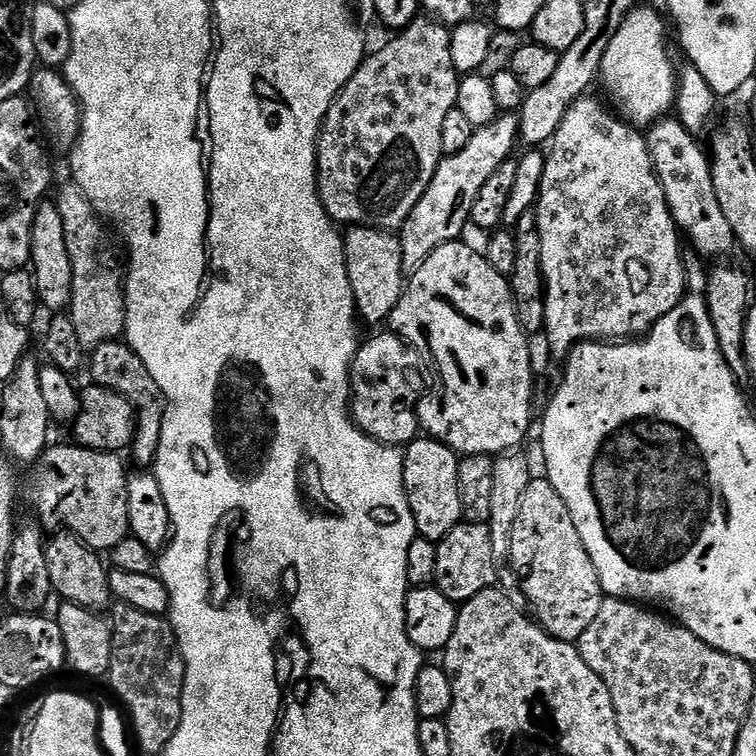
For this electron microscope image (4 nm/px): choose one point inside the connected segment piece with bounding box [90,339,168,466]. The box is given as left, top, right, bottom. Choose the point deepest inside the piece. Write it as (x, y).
(114, 365)

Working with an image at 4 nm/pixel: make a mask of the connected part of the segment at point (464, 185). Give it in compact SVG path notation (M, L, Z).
M501 114L496 117L494 122L475 129L468 145L462 150L458 150L458 154L445 156L441 160L426 194L422 194L422 198L418 198L418 206L414 206L414 210L410 210L410 218L406 218L404 225L398 229L402 246L402 266L405 273L416 272L418 266L422 266L422 262L426 262L426 258L430 258L430 254L434 254L434 250L438 250L438 246L449 244L452 240L460 240L463 237L464 227L469 227L472 218L474 198L478 198L482 186L486 186L486 181L490 179L490 174L494 174L494 170L498 170L498 166L502 166L502 162L509 159L513 155L512 151L518 148L521 127L522 121L519 115Z

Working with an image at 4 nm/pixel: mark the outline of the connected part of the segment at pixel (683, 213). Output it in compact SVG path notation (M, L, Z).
M679 118L657 120L647 129L646 135L650 158L662 182L670 214L687 243L689 240L704 256L731 257L728 255L732 248L737 247L736 235L734 230L730 230L730 222L718 202L718 194L714 194L712 162L705 145L703 148L701 141L693 132L686 130L686 126L682 126Z

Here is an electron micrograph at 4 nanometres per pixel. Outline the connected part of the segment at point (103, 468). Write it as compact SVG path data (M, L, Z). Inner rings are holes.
M75 443L60 444L45 448L44 453L36 461L32 472L32 500L36 503L39 523L45 529L64 529L77 536L89 548L104 554L118 542L122 542L130 533L128 515L126 514L126 486L128 485L129 469L124 469L121 457L114 452L95 452L82 448Z

